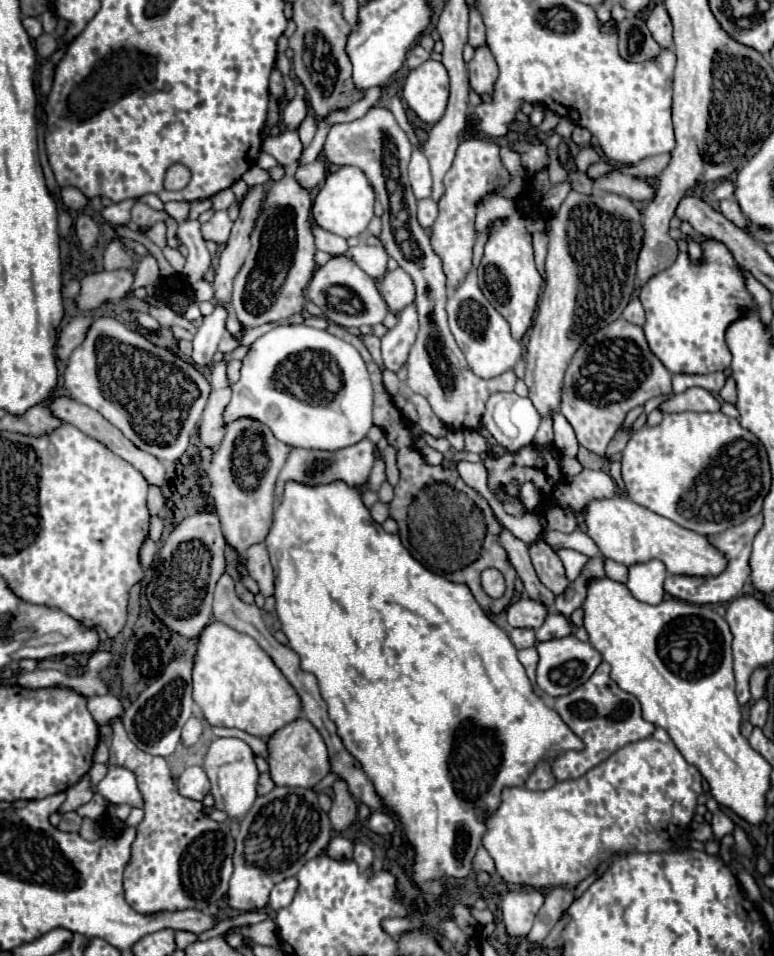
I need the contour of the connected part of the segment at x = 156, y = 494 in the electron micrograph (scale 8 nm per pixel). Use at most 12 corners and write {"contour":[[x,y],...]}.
{"contour":[[149,485],[147,507],[151,515],[163,511],[163,495],[157,485]]}

